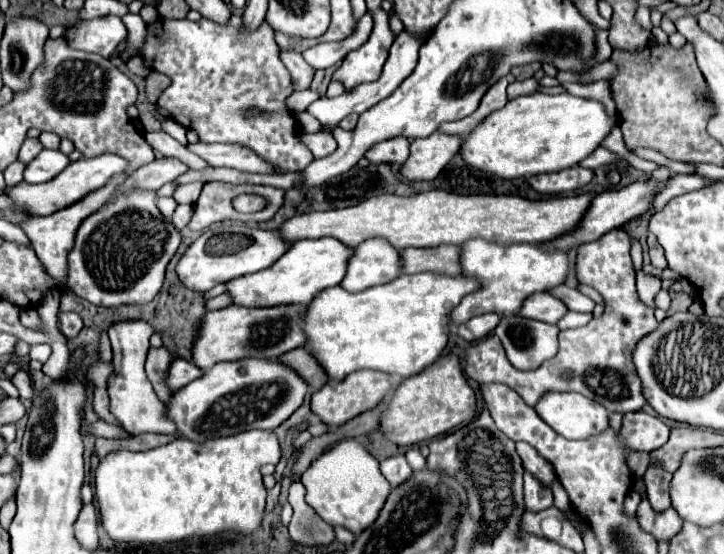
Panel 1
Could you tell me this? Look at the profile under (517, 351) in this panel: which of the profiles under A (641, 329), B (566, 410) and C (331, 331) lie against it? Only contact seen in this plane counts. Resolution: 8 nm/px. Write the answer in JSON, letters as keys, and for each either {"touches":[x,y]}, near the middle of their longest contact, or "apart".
{"A":{"touches":[529,369]},"B":"apart","C":"apart"}

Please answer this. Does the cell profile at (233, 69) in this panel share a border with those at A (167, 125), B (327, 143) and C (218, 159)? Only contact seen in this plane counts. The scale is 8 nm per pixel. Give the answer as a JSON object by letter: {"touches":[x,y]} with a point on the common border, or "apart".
{"A":{"touches":[177,121]},"B":{"touches":[306,146]},"C":{"touches":[243,146]}}

